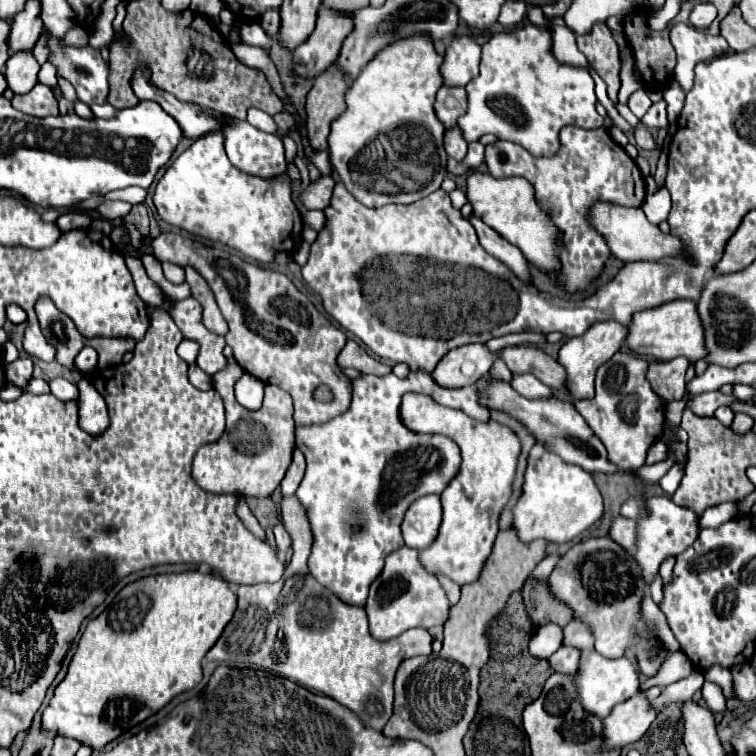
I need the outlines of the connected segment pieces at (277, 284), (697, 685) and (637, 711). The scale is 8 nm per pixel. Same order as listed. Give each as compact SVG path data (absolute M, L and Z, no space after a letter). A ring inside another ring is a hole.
M164 232L158 238L152 240L152 250L158 260L166 260L178 266L192 266L202 278L208 282L208 286L214 292L214 298L220 306L220 312L224 320L228 322L228 334L226 344L232 348L236 362L240 368L254 378L262 380L264 384L274 384L286 390L294 400L294 422L298 426L310 426L310 424L322 424L332 420L334 416L340 416L350 406L350 380L342 376L336 356L346 344L346 334L338 330L328 318L324 318L312 302L304 302L306 296L298 292L298 288L292 284L292 280L280 272L266 270L254 264L244 262L238 254L232 254L224 248L212 248L204 246L200 242L194 242L190 238L182 238L180 234ZM320 386L328 386L332 392L330 402L318 402L314 398L314 392Z
M696 670L696 672L692 672L690 678L684 678L680 682L674 682L663 688L660 696L651 702L651 706L657 713L660 713L670 702L690 700L694 696L694 692L702 688L702 684L704 684L704 676L700 670Z
M642 692L614 706L614 710L604 718L604 750L624 748L638 742L638 738L646 734L654 718L656 714L642 698Z

